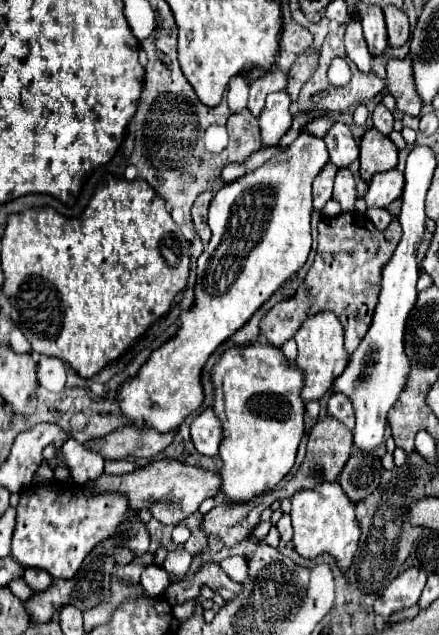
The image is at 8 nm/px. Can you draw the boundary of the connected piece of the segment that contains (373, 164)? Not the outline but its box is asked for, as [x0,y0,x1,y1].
[360,129,398,181]

